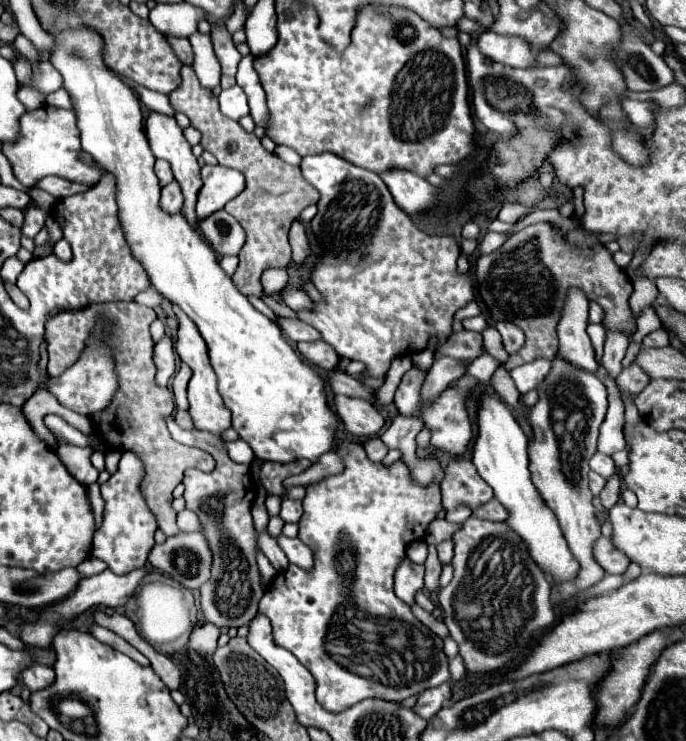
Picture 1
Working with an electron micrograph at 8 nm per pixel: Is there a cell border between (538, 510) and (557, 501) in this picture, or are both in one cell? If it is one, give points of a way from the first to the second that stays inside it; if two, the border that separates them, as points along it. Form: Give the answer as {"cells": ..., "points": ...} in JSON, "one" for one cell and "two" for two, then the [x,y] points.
{"cells":"two","points":[[528,455],[532,483],[538,489],[539,496],[542,496],[546,505],[558,518],[562,533],[570,546],[570,551],[574,554]]}

